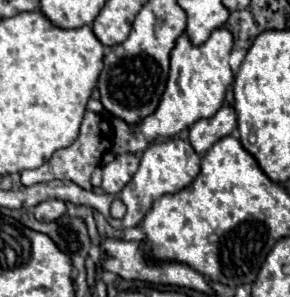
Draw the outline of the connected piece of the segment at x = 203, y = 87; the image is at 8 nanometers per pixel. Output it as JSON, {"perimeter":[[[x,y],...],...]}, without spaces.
{"perimeter":[[[218,28],[212,32],[208,42],[194,46],[186,34],[182,34],[176,42],[176,48],[172,50],[170,56],[170,76],[166,84],[166,92],[160,100],[160,106],[156,112],[148,118],[144,118],[140,124],[126,124],[124,120],[112,120],[114,126],[114,154],[122,152],[132,152],[132,154],[142,154],[146,150],[146,144],[156,140],[156,138],[166,138],[174,136],[180,130],[192,126],[200,118],[212,118],[226,96],[228,86],[234,80],[234,74],[228,64],[228,56],[232,50],[232,32],[226,28]]]}

